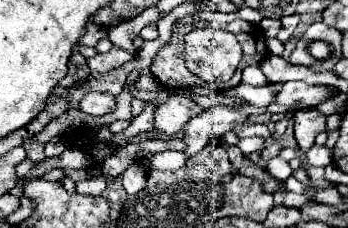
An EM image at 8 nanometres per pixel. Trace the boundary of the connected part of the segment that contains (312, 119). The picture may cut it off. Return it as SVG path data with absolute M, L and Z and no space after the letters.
M316 108L294 114L294 136L302 152L308 152L308 148L314 146L314 138L324 132L324 124L326 116Z

